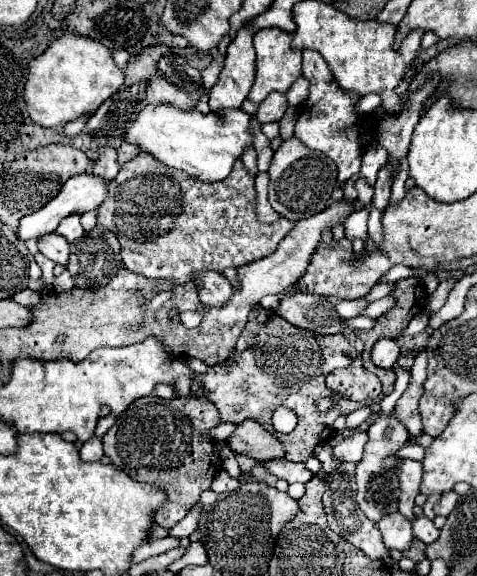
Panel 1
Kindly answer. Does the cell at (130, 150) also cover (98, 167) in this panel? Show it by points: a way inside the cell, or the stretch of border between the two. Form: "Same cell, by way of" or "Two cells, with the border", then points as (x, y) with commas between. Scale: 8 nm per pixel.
Two cells, with the border (116, 145), (118, 152), (118, 163), (121, 166)

